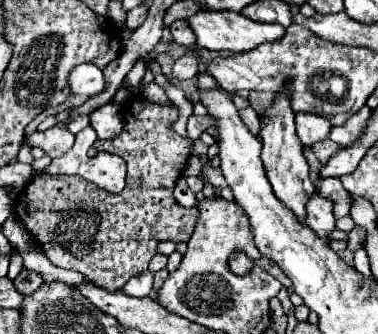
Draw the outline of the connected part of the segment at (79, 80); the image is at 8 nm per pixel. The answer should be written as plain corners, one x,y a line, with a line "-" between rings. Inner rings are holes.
92,64
76,66
68,76
68,88
70,88
70,92
84,94
84,96
92,96
92,94
102,92
104,90
102,70

